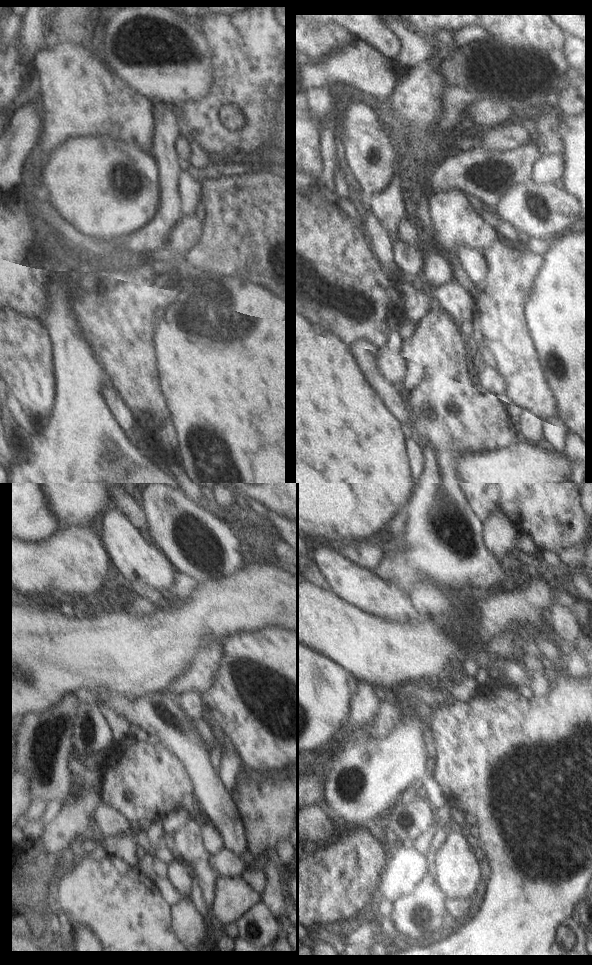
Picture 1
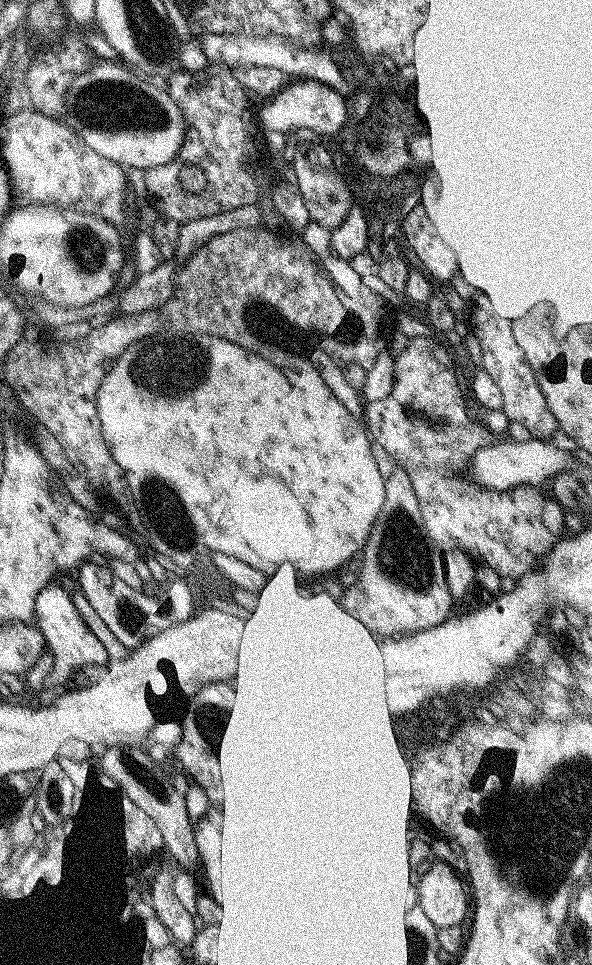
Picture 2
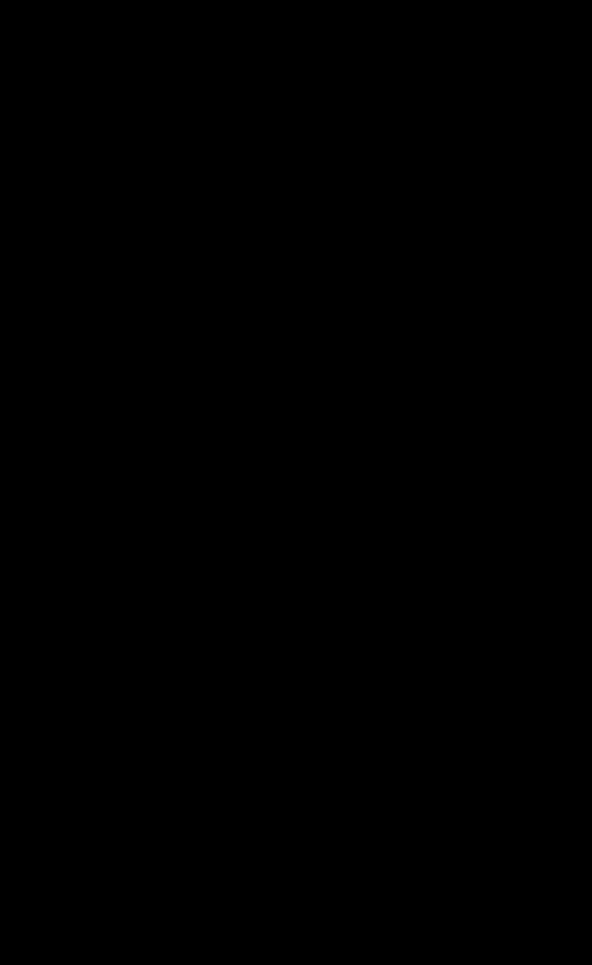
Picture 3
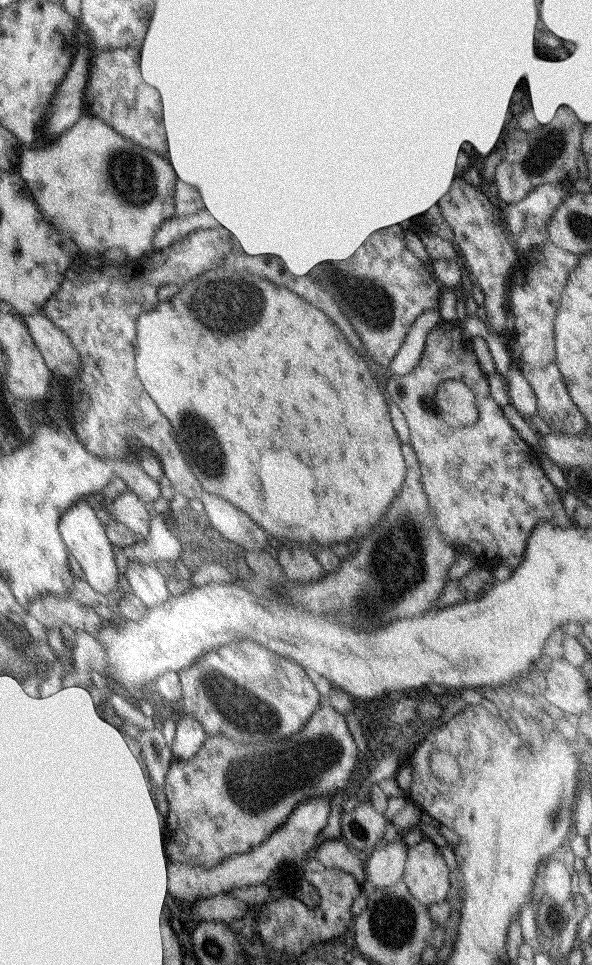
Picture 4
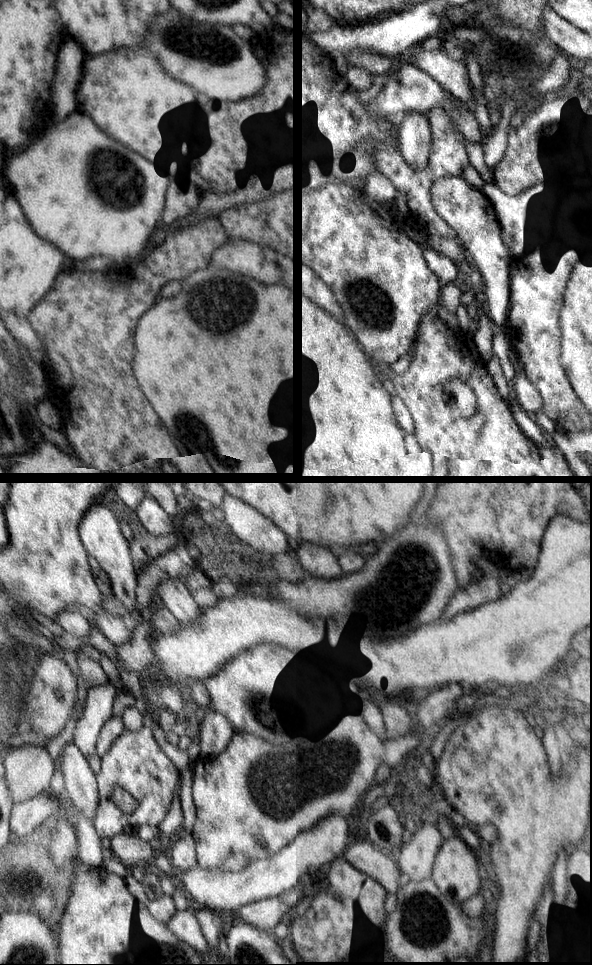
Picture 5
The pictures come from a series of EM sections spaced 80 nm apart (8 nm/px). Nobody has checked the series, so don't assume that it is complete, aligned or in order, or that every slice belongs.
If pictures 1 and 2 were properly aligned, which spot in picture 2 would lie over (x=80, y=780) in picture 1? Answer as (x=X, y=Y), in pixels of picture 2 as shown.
(x=50, y=836)

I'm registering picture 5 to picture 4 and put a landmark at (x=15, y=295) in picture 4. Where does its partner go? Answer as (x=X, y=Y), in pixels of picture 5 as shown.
(x=6, y=297)

